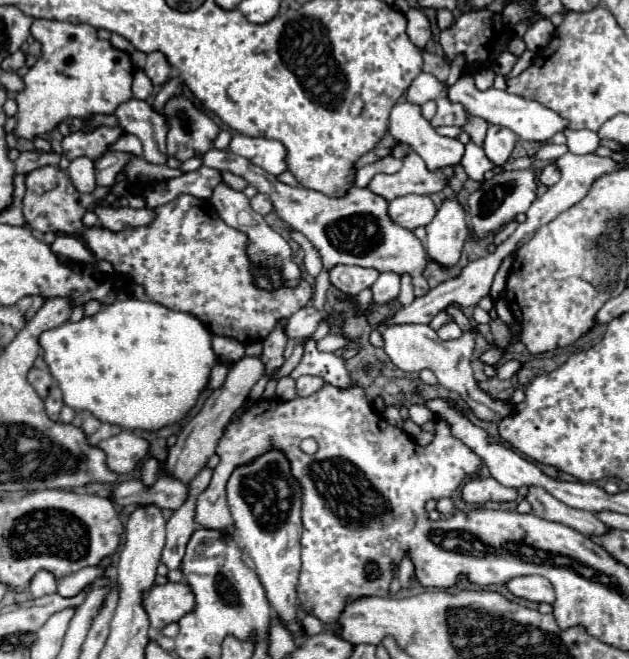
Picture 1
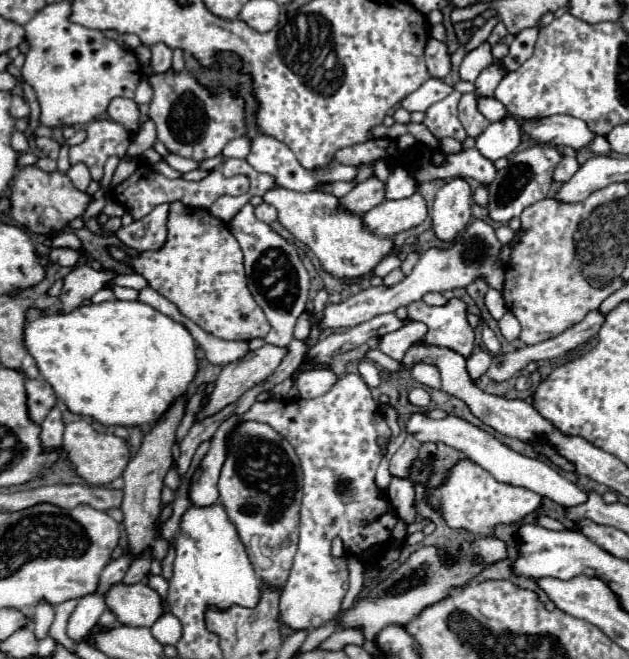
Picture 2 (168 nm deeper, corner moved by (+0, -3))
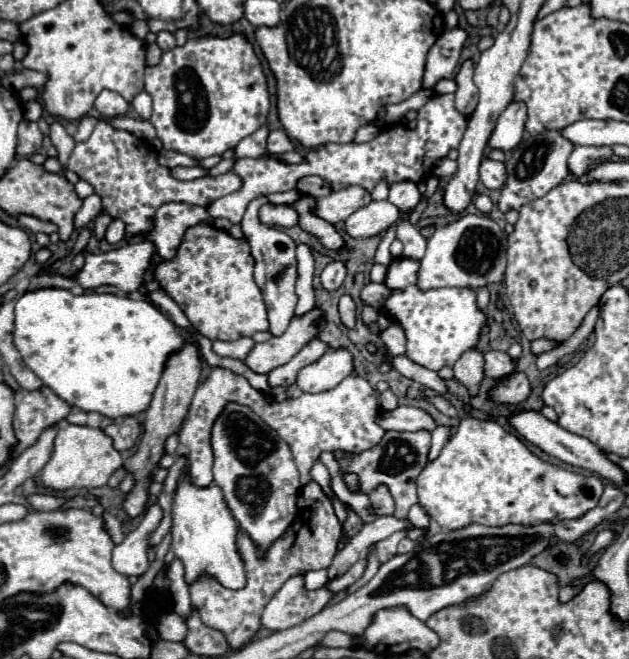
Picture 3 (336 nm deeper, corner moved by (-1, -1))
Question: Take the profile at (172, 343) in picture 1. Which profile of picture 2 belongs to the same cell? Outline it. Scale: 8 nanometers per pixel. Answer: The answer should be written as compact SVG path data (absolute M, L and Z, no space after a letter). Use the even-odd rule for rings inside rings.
M113 299L113 301L103 301L103 303L97 303L97 305L95 303L87 303L87 305L81 305L81 307L73 309L71 313L59 313L59 311L57 313L47 313L47 311L31 307L31 309L27 309L27 317L25 317L23 343L25 343L25 349L29 351L29 355L35 359L41 377L53 387L55 395L61 401L65 401L69 411L71 413L79 413L79 415L89 415L95 421L99 421L101 425L125 425L125 427L131 427L131 425L155 423L171 407L171 403L187 389L187 383L193 381L193 377L197 373L197 343L193 341L191 333L181 323L175 323L167 315L159 313L157 309L153 309L153 307L149 307L147 303L141 303L141 301L119 301L119 299Z

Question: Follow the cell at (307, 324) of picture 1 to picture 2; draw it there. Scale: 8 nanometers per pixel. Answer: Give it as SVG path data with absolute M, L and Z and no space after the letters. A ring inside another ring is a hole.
M473 221L457 239L445 249L427 249L421 257L421 261L413 267L413 273L407 275L401 283L387 287L367 287L359 291L357 295L351 295L349 299L327 305L321 321L321 329L337 329L337 327L355 327L363 321L373 319L375 315L383 313L393 313L397 307L409 305L413 301L419 301L425 293L429 291L447 291L447 289L457 289L457 287L467 287L477 279L483 279L489 287L501 291L503 289L503 279L505 279L505 267L499 263L499 251L501 251L501 241L495 237L495 229L485 223L485 221Z

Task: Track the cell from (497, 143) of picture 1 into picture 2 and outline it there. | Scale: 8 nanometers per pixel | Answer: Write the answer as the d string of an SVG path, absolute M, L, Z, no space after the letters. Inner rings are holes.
M505 117L503 121L491 123L479 137L475 147L483 157L497 161L499 157L507 157L521 143L521 123L515 117Z

